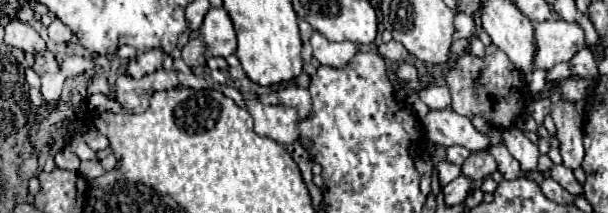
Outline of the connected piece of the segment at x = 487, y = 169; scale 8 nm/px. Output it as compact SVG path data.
M489 151L471 153L469 159L461 167L461 173L473 181L483 181L485 177L493 175L495 171L497 171L497 163Z

